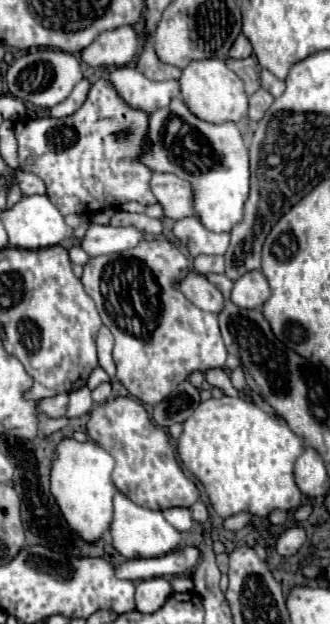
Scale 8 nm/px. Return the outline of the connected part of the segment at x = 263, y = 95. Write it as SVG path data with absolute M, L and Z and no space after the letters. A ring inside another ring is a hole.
M259 88L259 90L249 98L249 120L251 120L251 122L259 122L271 104L273 104L273 96L271 96L267 90Z

